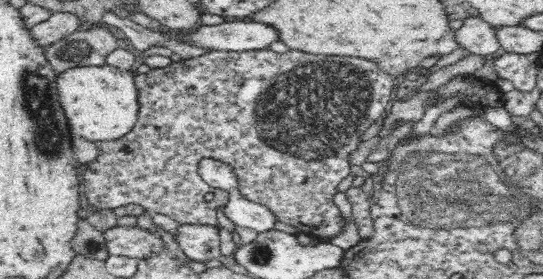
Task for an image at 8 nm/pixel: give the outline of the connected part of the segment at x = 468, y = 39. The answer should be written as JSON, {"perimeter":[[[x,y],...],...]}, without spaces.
{"perimeter":[[[471,16],[471,18],[465,18],[462,26],[455,30],[455,39],[471,54],[483,56],[495,54],[501,50],[501,44],[493,28],[494,26],[481,16]]]}

